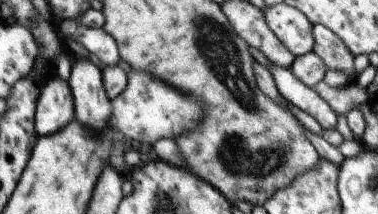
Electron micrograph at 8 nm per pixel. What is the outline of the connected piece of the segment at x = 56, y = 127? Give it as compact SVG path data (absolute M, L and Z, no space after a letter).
M51 73L39 92L35 106L35 130L39 137L55 134L65 128L75 116L73 92L69 82Z

